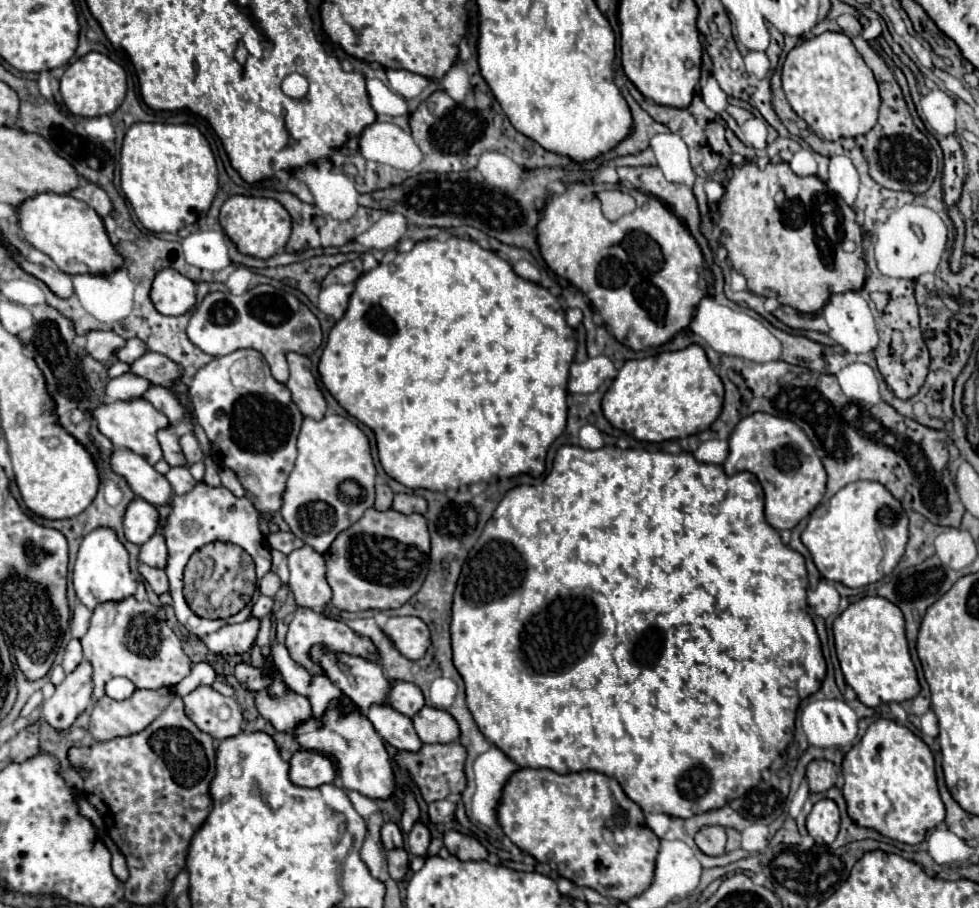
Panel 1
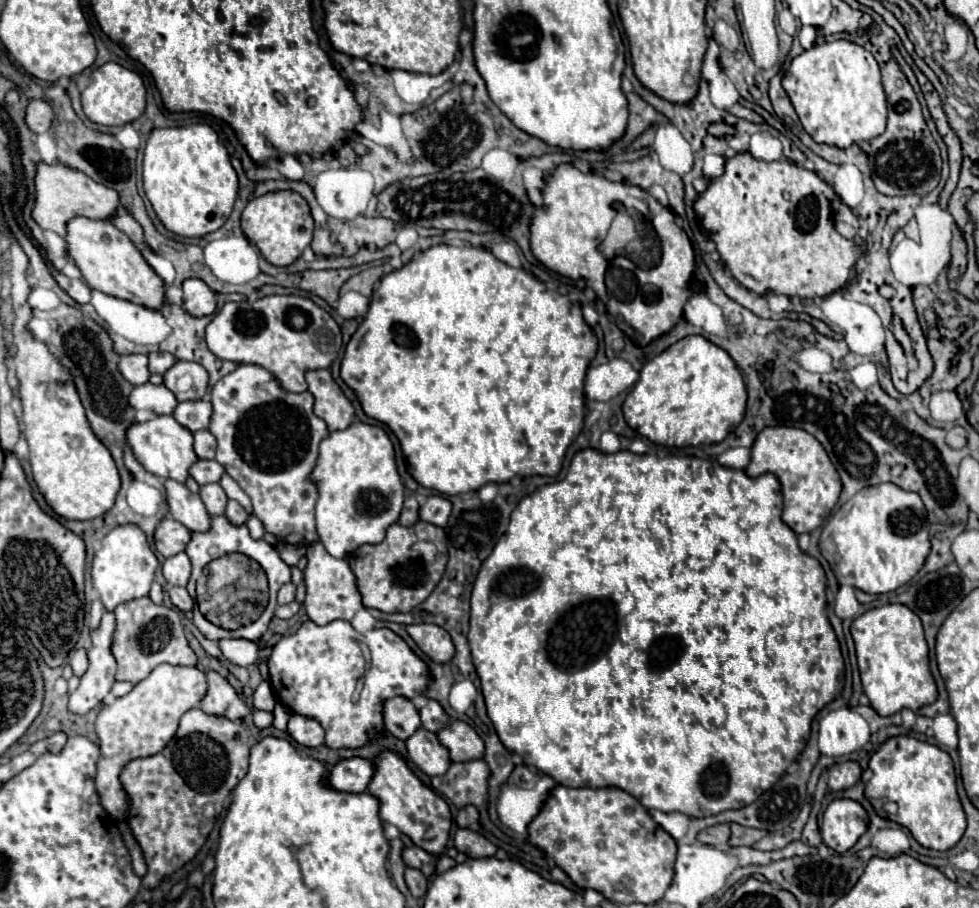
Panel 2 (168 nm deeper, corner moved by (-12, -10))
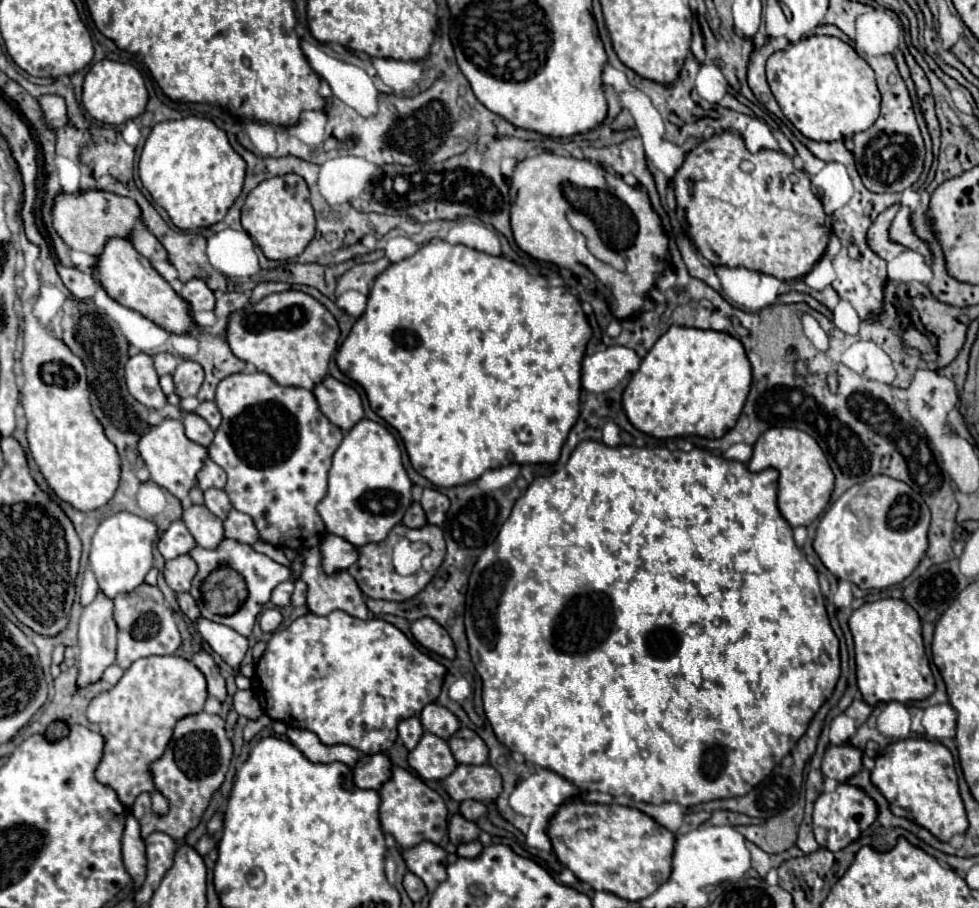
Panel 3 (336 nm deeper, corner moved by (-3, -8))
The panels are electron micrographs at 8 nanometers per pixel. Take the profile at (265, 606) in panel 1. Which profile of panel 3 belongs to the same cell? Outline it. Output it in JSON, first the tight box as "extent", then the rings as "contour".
{"extent":[290,580,306,606],"contour":[[[296,580],[296,590],[292,594],[290,604],[292,606],[304,606],[304,602],[306,602],[306,586],[304,586],[302,580]]]}

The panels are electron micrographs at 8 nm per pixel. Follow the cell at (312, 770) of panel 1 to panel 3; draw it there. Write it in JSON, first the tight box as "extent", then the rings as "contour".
{"extent":[352,754,390,788],"contour":[[[364,754],[352,768],[352,780],[358,788],[380,788],[390,778],[390,760],[384,754]]]}

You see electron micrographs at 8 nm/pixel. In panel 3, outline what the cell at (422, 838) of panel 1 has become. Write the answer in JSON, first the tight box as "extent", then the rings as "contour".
{"extent":[378,766,448,848],"contour":[[[392,766],[390,778],[378,788],[380,794],[380,820],[382,830],[392,834],[394,840],[402,848],[412,848],[420,844],[422,840],[430,840],[438,844],[442,840],[442,834],[448,826],[448,810],[438,792],[428,788],[418,776],[410,774],[404,768]]]}

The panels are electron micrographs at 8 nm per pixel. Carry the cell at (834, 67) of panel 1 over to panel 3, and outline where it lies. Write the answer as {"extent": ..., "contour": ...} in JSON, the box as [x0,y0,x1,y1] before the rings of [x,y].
{"extent":[766,36,880,142],"contour":[[[810,36],[798,44],[790,44],[786,50],[774,52],[766,62],[766,76],[774,98],[778,100],[784,116],[810,140],[836,142],[852,138],[858,132],[868,130],[880,116],[880,92],[876,88],[874,70],[858,52],[834,36]]]}

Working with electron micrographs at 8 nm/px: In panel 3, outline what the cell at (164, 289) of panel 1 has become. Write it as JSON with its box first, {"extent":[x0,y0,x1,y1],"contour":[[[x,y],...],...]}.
{"extent":[180,278,214,310],"contour":[[[192,278],[184,284],[180,296],[190,304],[192,310],[212,310],[214,308],[214,294],[206,286],[204,280]]]}

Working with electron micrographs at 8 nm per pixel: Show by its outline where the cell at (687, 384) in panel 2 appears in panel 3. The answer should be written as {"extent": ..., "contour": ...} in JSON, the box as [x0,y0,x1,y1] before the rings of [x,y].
{"extent":[622,326,750,438],"contour":[[[672,326],[644,356],[622,394],[622,408],[640,432],[654,438],[724,436],[742,412],[750,390],[750,362],[740,340],[714,332]]]}

